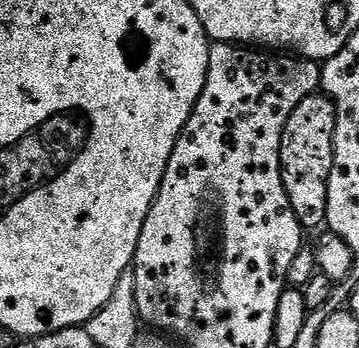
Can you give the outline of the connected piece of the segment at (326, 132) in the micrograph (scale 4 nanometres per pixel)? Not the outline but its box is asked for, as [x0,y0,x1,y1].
[279,91,337,231]

